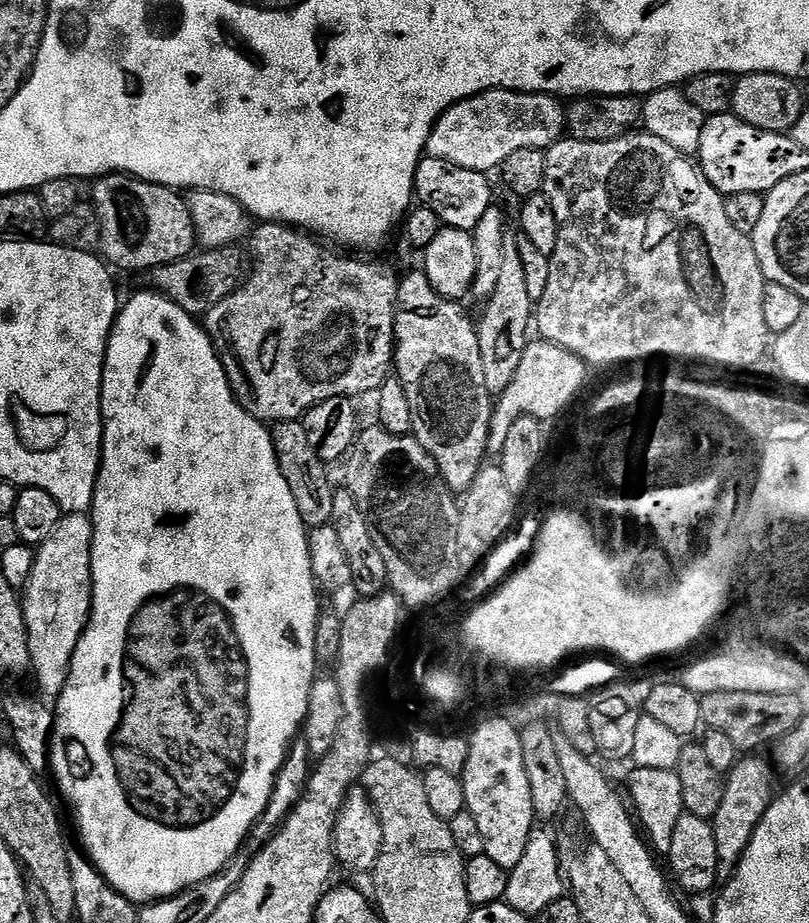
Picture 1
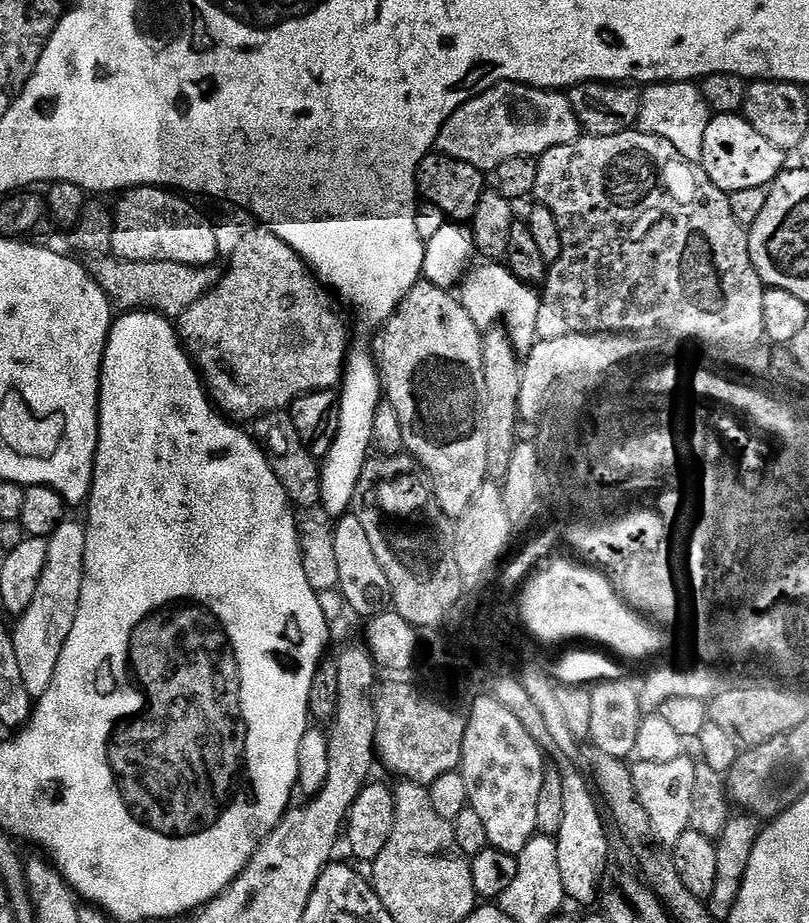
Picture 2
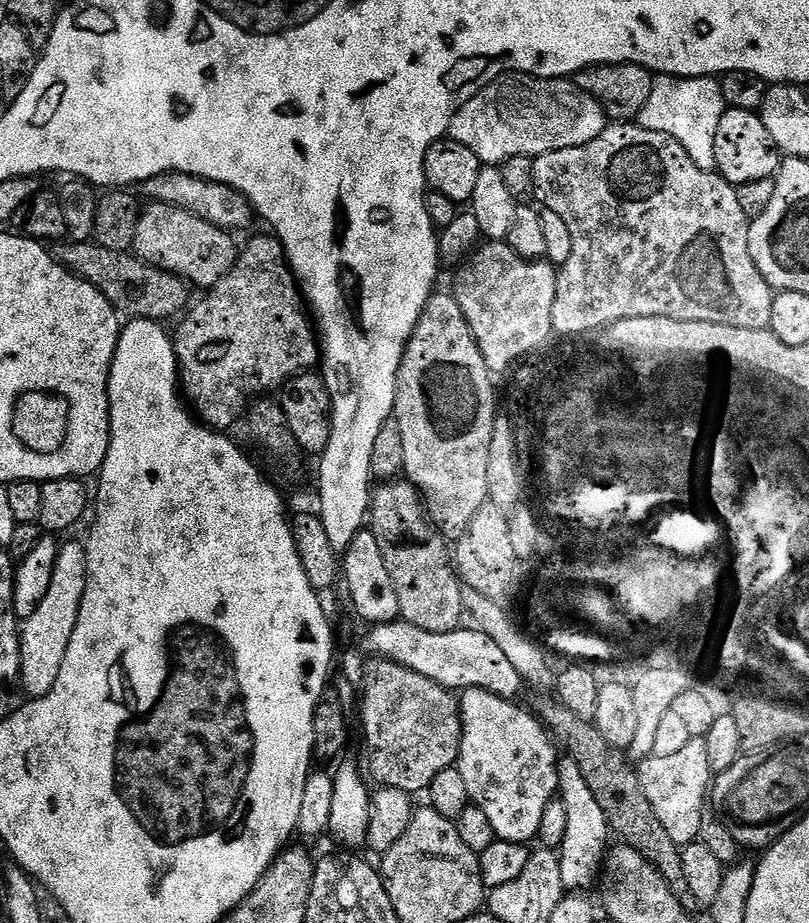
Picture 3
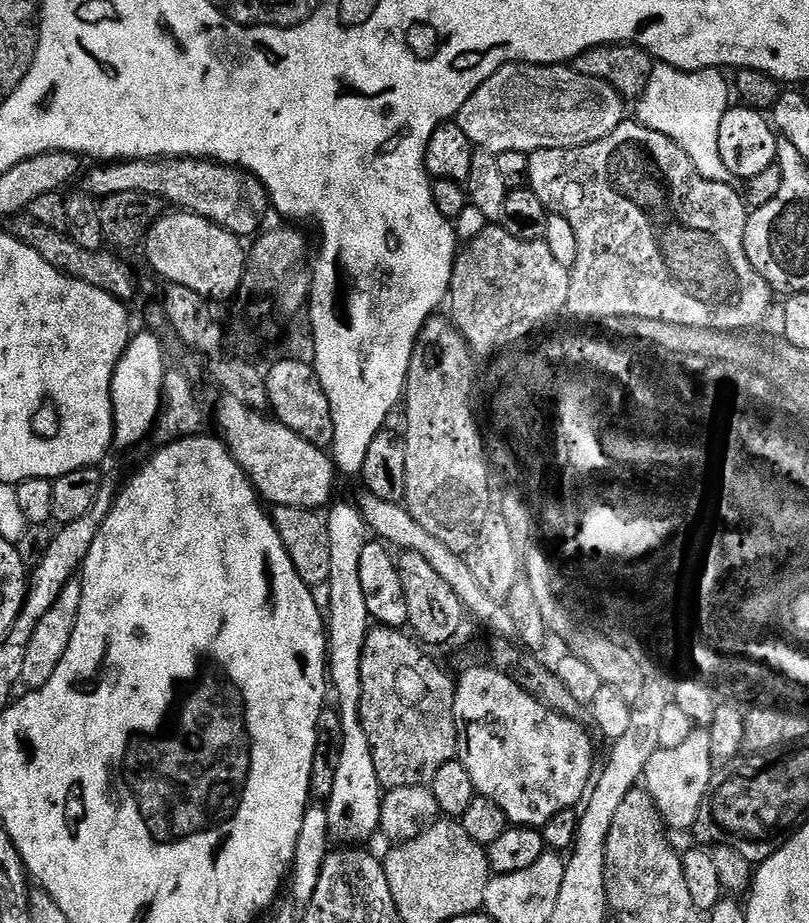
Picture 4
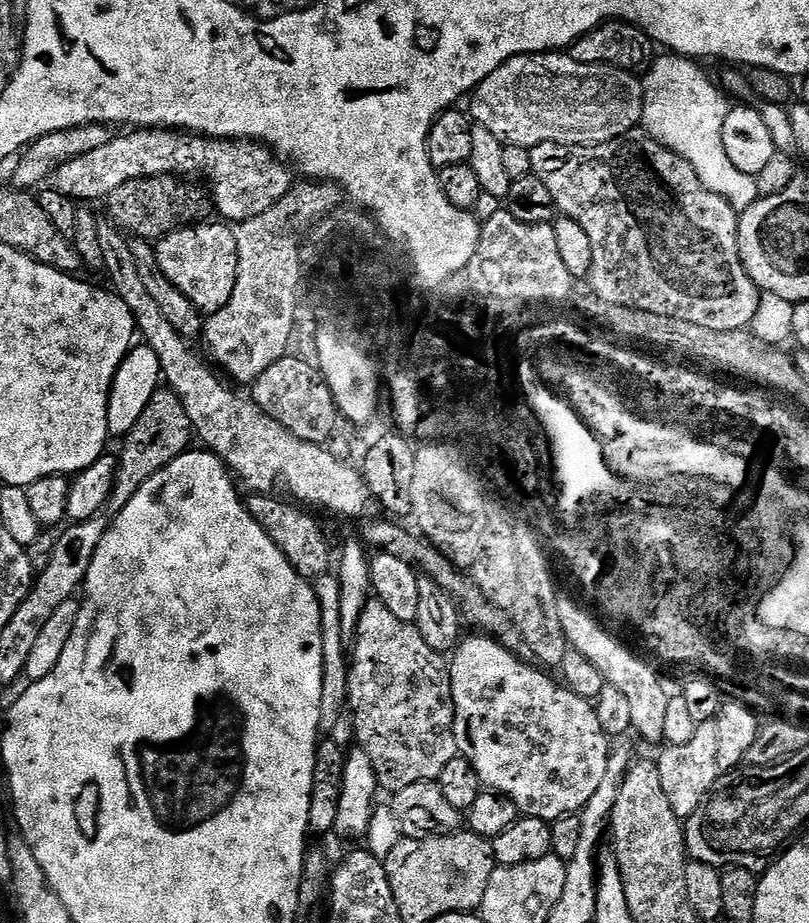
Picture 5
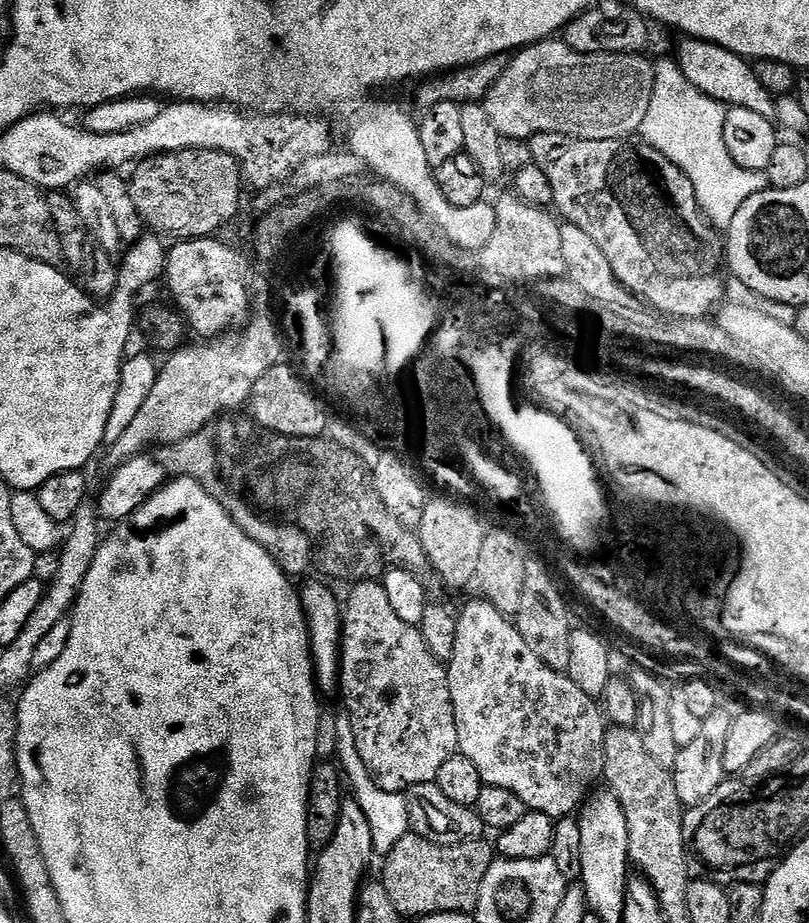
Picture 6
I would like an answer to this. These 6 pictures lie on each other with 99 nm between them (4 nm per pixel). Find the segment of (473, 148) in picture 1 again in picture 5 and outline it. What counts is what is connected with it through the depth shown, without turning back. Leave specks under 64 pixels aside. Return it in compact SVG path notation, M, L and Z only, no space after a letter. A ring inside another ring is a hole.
M567 51L531 52L529 56L510 58L490 78L486 78L471 93L472 112L470 116L477 125L484 127L500 140L501 145L513 144L526 149L540 144L565 144L586 146L605 144L619 136L635 133L640 119L646 116L644 88L639 75L627 68L613 68L611 64L580 64Z

